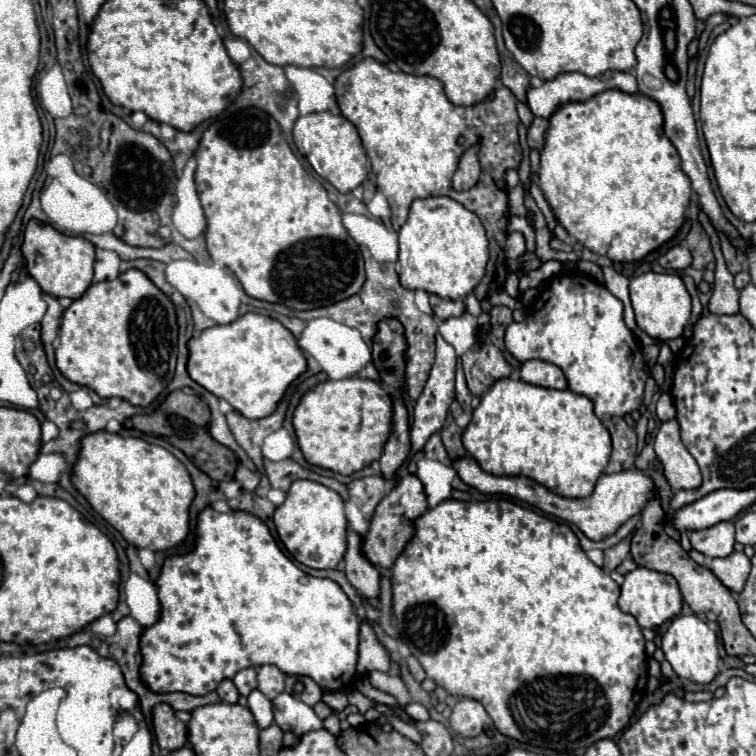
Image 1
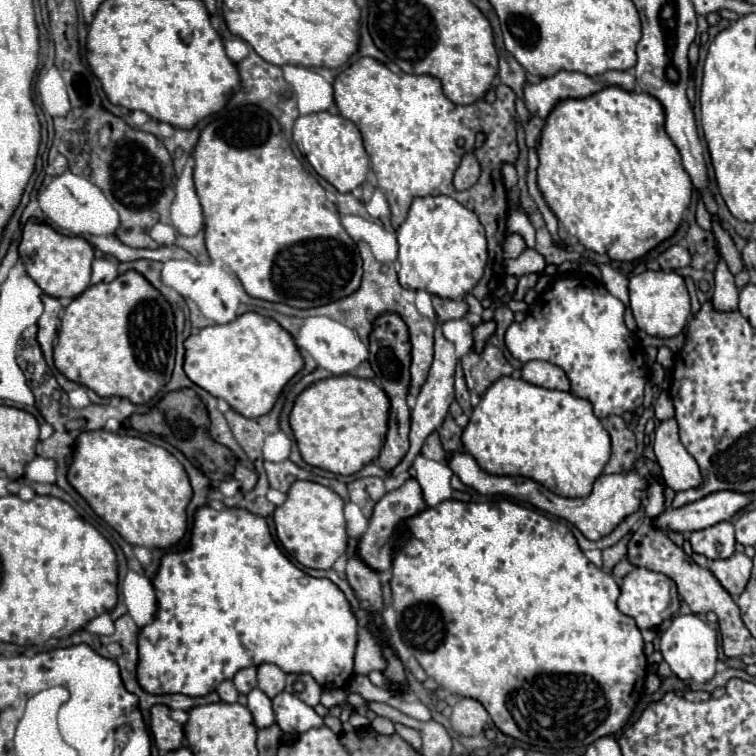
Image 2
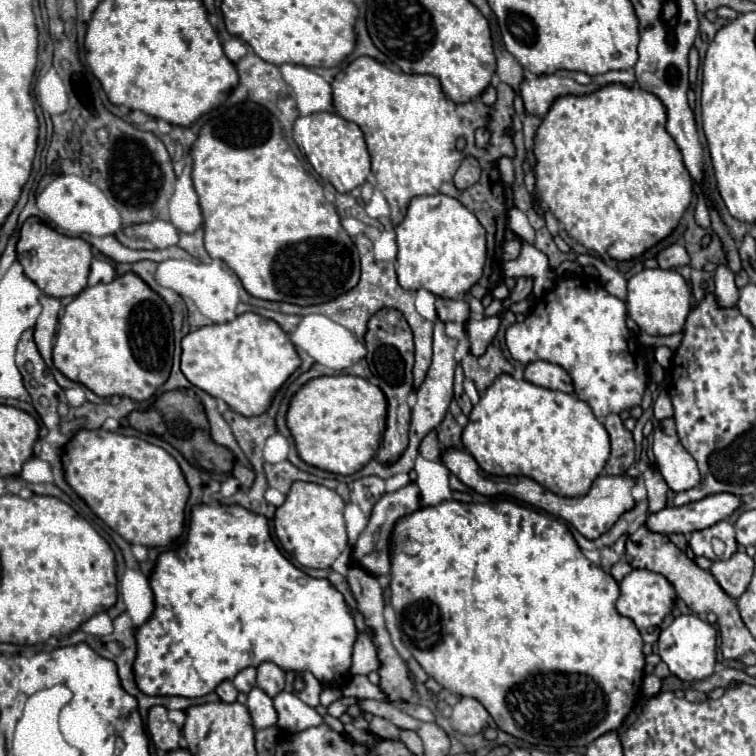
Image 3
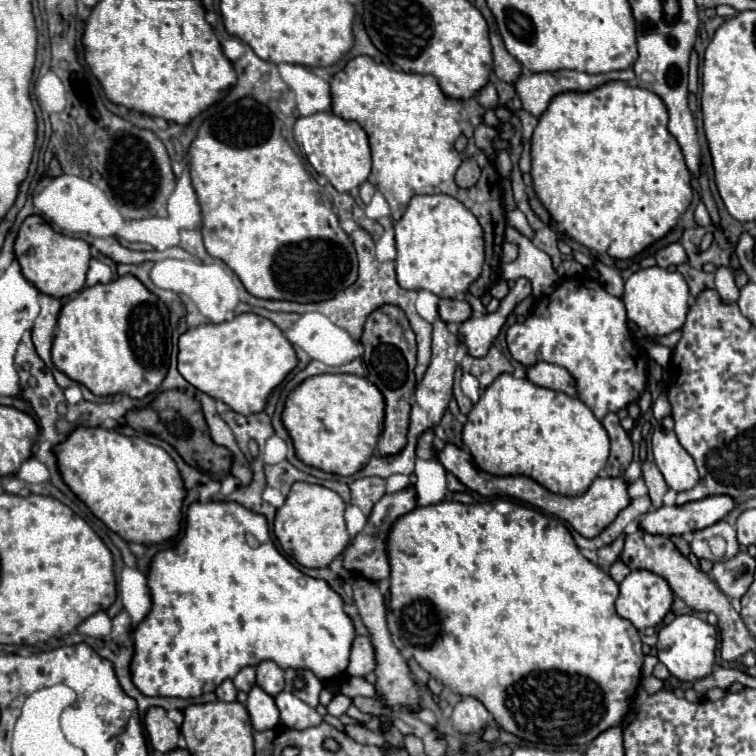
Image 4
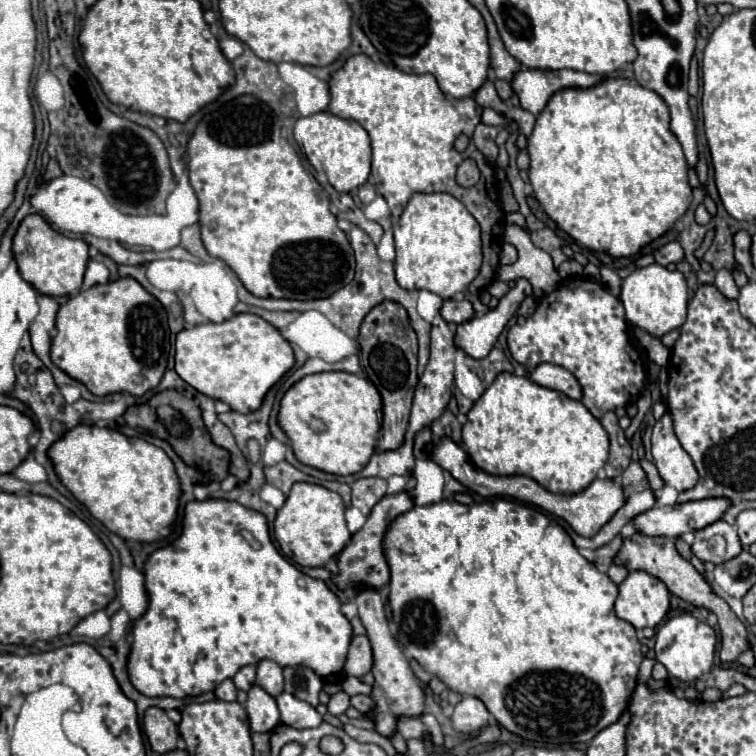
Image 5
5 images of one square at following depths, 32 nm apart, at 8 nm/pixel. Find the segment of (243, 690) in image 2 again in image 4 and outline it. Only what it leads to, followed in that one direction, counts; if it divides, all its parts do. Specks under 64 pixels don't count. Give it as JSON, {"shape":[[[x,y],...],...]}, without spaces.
{"shape":[[[252,666],[242,668],[242,670],[236,674],[236,678],[234,678],[232,682],[234,682],[234,686],[236,686],[238,690],[248,692],[248,690],[256,684],[256,668],[252,668]]]}

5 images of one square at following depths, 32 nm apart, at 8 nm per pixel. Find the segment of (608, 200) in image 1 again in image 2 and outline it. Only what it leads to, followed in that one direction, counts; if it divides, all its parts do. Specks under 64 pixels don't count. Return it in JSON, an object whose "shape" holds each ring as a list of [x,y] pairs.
{"shape":[[[610,86],[582,100],[558,102],[546,118],[538,156],[538,188],[560,226],[576,236],[584,248],[606,254],[610,260],[638,260],[668,240],[690,204],[692,180],[682,168],[678,148],[664,132],[664,110],[658,100],[644,92],[626,92]]]}

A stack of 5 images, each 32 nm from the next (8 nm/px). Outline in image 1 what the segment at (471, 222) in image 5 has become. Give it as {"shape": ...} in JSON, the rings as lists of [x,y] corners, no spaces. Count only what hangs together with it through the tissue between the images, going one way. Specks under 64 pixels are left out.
{"shape":[[[438,196],[414,200],[406,224],[400,228],[400,284],[408,290],[426,290],[448,300],[462,300],[484,278],[488,238],[476,214],[460,202]]]}

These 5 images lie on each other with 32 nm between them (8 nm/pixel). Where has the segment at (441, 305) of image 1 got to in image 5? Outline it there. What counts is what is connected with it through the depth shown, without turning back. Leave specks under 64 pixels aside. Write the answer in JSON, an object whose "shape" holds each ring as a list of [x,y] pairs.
{"shape":[[[442,300],[442,308],[440,308],[442,318],[450,324],[462,324],[466,320],[470,320],[474,316],[472,304],[468,300]]]}

